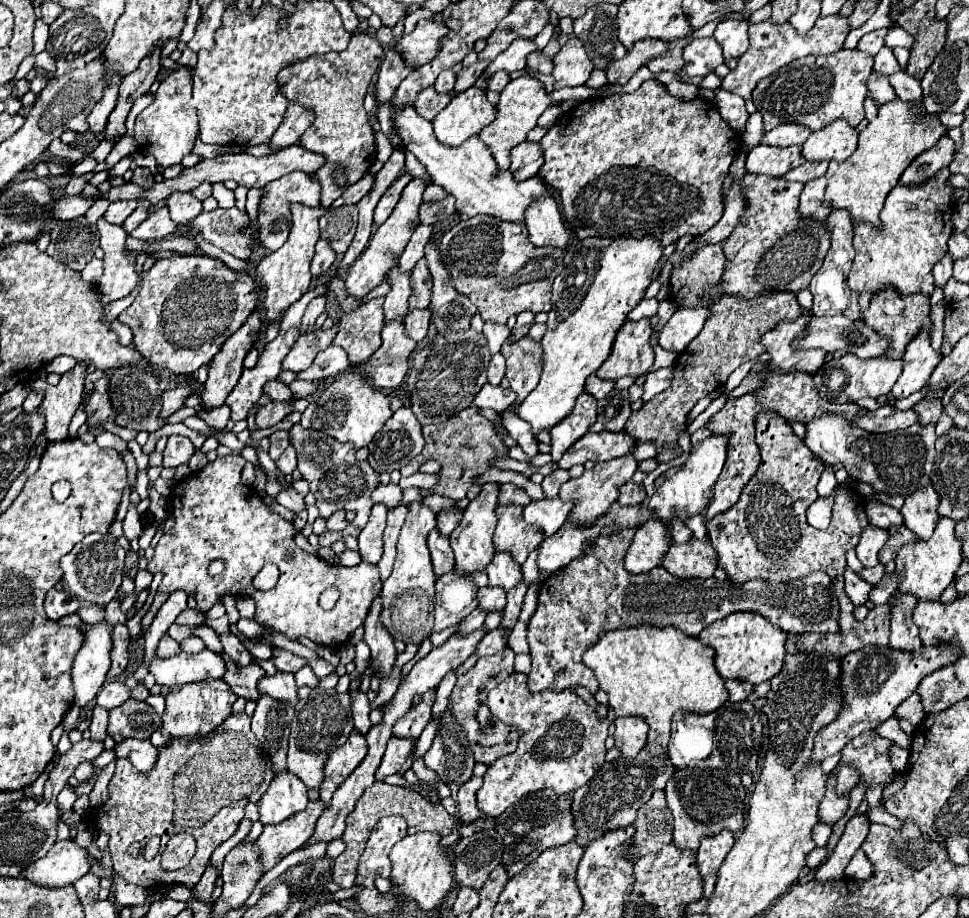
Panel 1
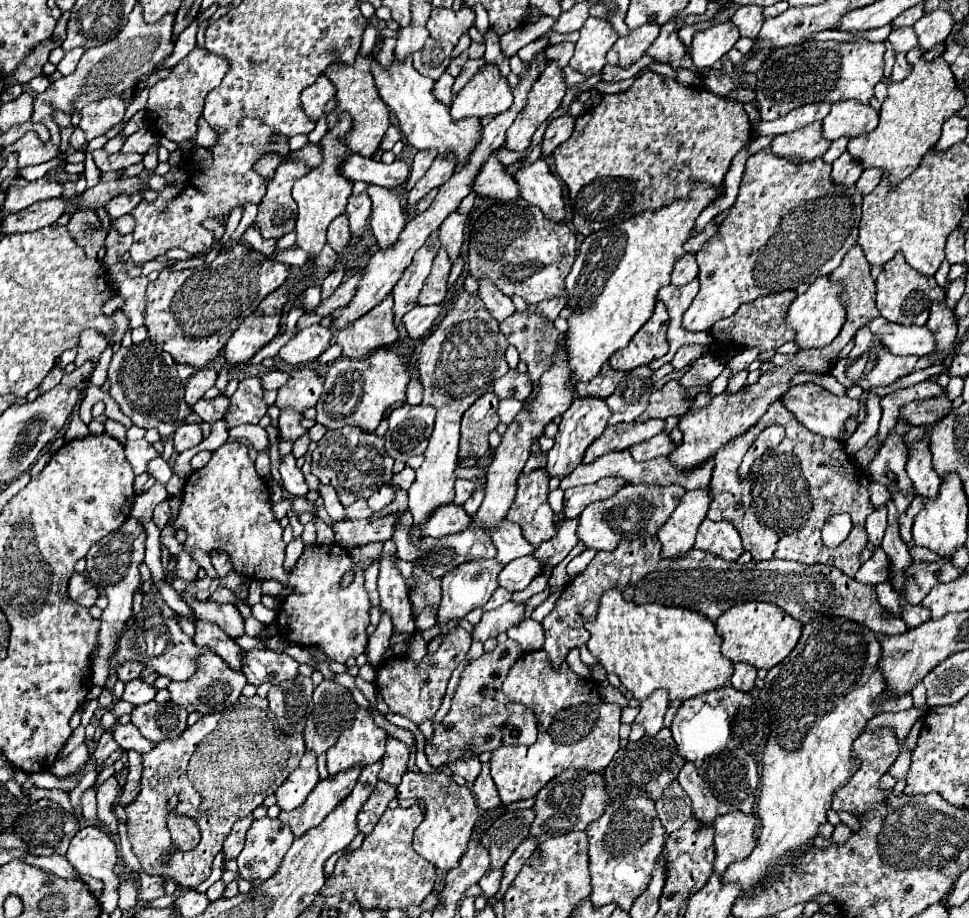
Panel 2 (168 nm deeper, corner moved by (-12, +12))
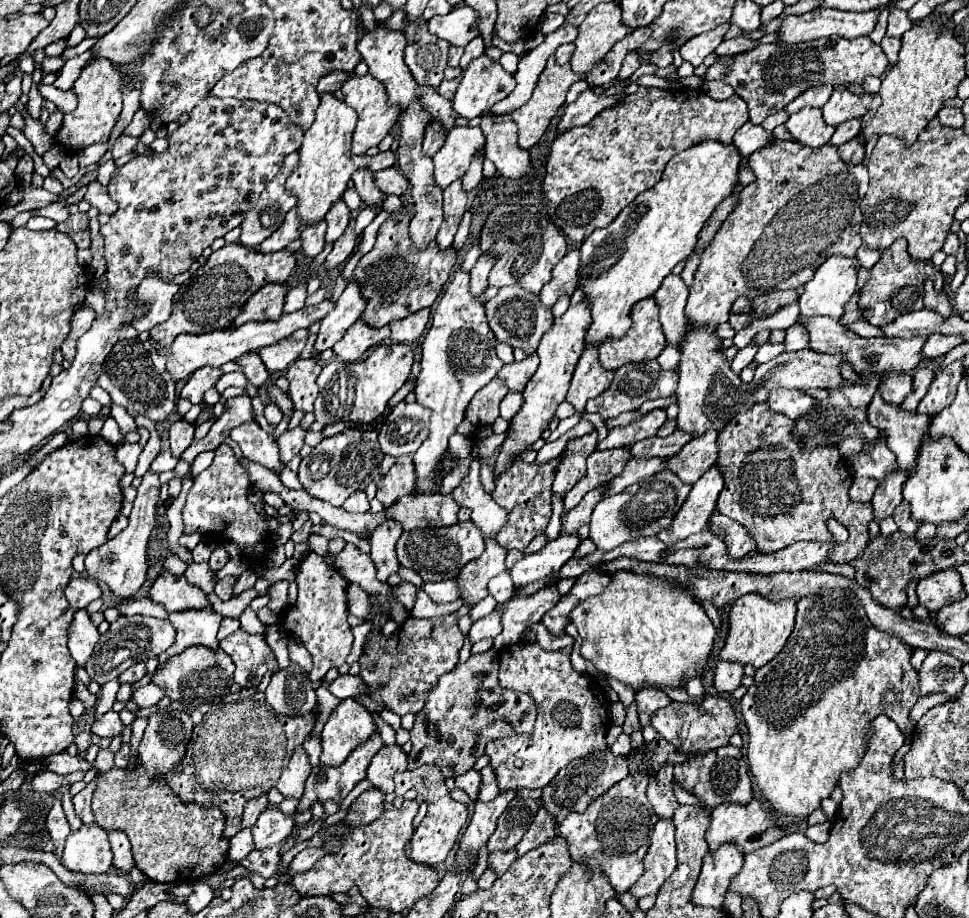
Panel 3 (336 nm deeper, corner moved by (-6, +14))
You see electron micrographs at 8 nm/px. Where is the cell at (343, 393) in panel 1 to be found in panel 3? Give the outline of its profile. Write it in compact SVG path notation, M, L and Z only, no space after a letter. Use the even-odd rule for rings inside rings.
M391 343L379 345L373 353L357 363L347 363L341 359L329 361L321 375L317 377L319 397L315 401L315 421L321 425L351 421L351 423L369 423L385 411L387 401L405 385L413 365L413 351L409 345Z

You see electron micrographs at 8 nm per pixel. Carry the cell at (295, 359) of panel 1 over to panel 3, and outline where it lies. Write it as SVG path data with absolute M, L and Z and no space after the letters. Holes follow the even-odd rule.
M299 329L299 331L291 333L291 337L285 337L283 341L279 341L271 347L263 347L259 351L259 357L263 359L269 373L281 373L295 359L299 359L299 355L303 353L305 343L307 343L307 333L309 333L307 329Z

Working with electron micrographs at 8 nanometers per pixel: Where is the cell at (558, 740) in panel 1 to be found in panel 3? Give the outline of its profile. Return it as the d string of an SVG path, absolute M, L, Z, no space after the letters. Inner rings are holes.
M521 641L503 647L499 651L499 685L531 695L537 705L537 721L531 735L499 739L489 743L485 749L487 755L493 757L491 767L495 771L499 791L511 791L521 787L543 789L569 761L585 757L593 751L607 749L605 735L609 729L609 703L605 699L605 693L595 679L573 671L569 655L571 655L571 647L563 647L559 651L545 651L539 647L539 643L521 643Z

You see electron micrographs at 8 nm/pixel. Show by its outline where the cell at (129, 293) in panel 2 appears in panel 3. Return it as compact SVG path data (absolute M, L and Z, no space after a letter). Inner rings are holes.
M147 277L143 281L143 285L139 285L139 289L137 289L139 301L143 301L147 305L147 313L143 317L139 317L139 321L135 321L133 327L137 331L149 331L153 325L165 321L171 315L171 301L173 301L173 295L177 293L177 289L179 289L179 285Z

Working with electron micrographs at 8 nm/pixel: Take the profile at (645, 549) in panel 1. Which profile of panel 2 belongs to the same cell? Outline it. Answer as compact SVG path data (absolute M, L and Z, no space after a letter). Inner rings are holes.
M709 487L687 491L665 527L657 533L663 549L663 557L679 557L693 549L697 529L705 519L711 505L711 491Z

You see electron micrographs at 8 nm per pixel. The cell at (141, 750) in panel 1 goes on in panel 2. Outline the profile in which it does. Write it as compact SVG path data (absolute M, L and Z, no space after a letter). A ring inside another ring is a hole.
M117 723L117 725L113 725L109 731L113 733L113 739L117 741L117 745L119 745L121 749L125 749L125 751L135 749L137 753L147 753L147 751L151 751L151 749L155 747L153 743L149 743L149 739L145 739L145 737L137 731L137 727L135 727L133 723L129 723L129 725Z

